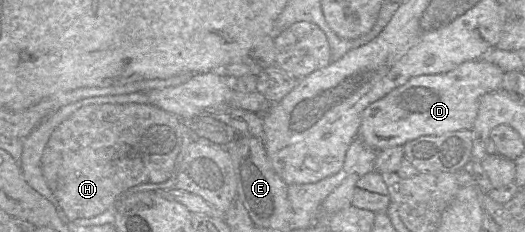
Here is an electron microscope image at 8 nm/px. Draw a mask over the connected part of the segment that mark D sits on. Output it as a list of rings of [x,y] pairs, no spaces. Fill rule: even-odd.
[[[476,59],[446,73],[412,77],[363,111],[358,137],[367,146],[381,151],[422,136],[470,130],[478,114],[480,97],[502,90],[504,74],[499,66]]]

